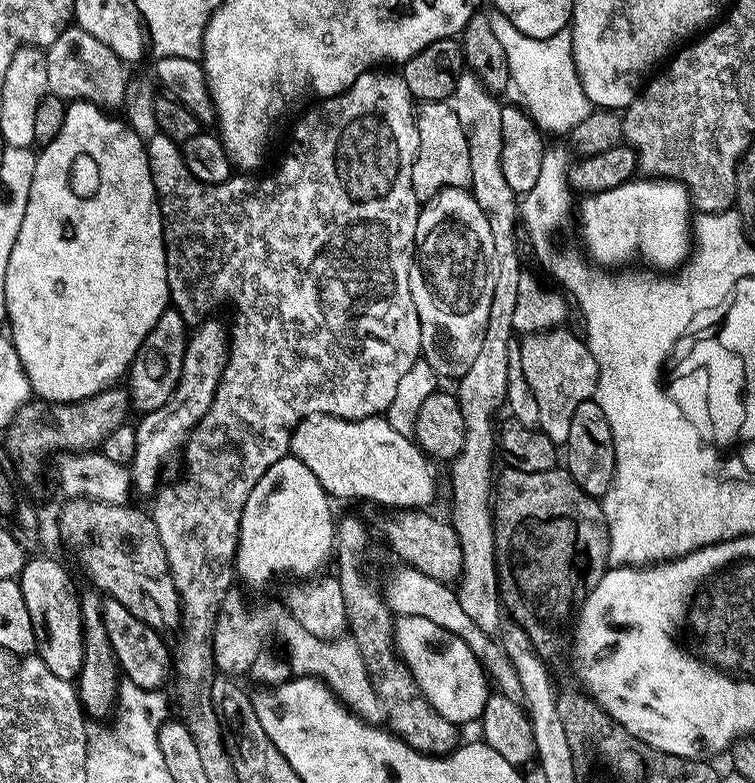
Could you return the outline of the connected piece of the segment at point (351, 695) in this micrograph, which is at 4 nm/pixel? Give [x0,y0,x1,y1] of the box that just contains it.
[286,626,384,723]

